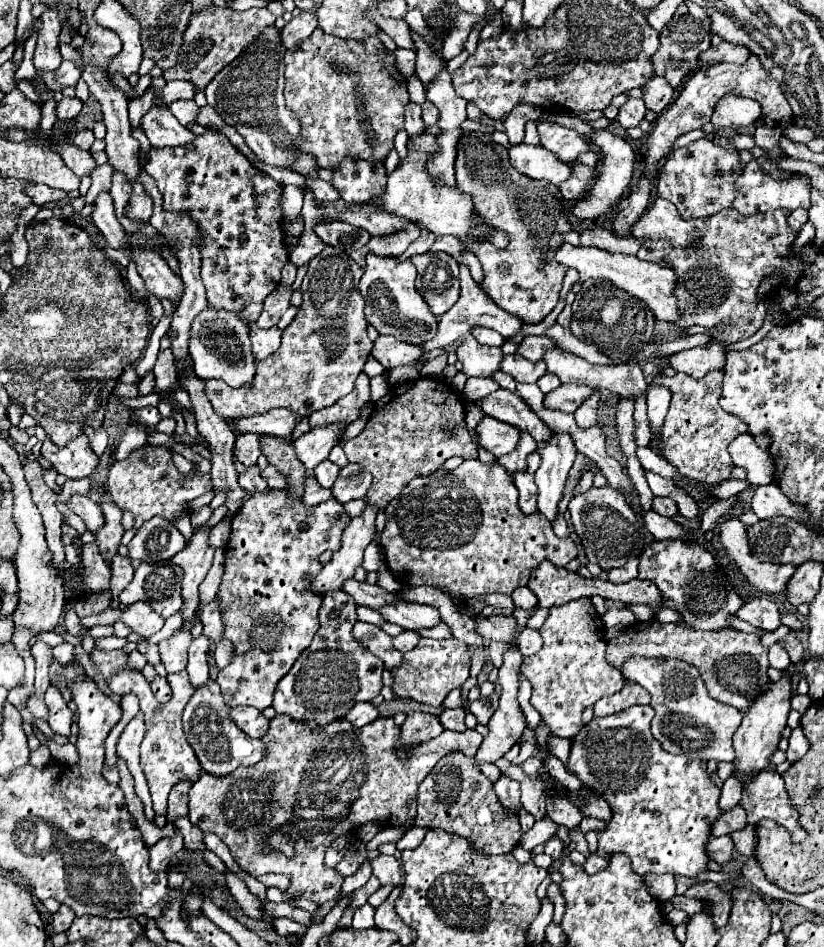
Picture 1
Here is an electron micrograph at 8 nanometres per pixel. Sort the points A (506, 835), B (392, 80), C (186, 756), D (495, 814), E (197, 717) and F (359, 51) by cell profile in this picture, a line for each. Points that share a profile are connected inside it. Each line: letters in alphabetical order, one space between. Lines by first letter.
A D
B F
C
E

